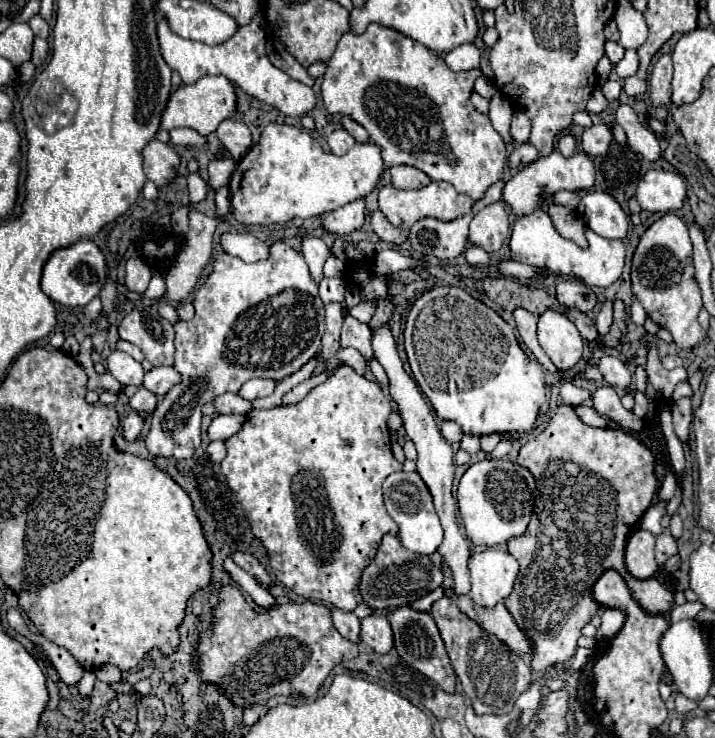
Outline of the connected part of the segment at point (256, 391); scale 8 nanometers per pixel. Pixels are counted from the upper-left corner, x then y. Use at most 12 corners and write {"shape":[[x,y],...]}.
{"shape":[[250,379],[242,385],[240,397],[254,401],[276,389],[274,379]]}

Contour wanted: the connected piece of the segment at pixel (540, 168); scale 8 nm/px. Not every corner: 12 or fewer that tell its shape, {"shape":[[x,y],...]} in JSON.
{"shape":[[582,149],[548,157],[514,175],[502,199],[516,215],[540,207],[540,191],[594,185],[594,163]]}

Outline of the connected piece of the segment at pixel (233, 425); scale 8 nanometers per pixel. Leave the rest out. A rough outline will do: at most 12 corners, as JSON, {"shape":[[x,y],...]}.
{"shape":[[214,415],[208,437],[230,439],[240,431],[244,417]]}

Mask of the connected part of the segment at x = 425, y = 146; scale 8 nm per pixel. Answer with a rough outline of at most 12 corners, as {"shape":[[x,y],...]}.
{"shape":[[370,23],[324,73],[330,113],[478,201],[504,139],[480,69]]}

